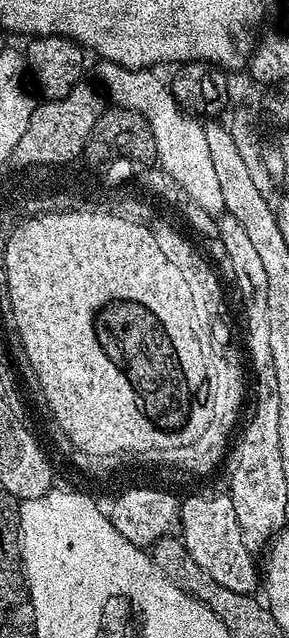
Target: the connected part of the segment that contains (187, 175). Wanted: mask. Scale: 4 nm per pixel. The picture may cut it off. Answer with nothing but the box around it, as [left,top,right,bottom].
[96,60,225,215]

